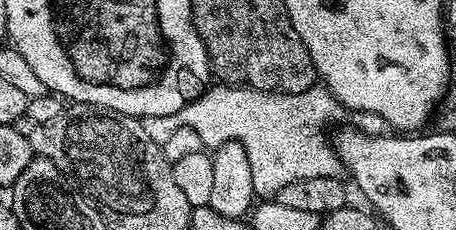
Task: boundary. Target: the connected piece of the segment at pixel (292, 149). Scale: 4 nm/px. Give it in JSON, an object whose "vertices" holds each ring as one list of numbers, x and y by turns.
{"vertices":[[217,83,216,86,208,89,204,94,200,95,198,100,189,101,188,106,183,106,178,112,178,117,182,123,182,127,190,128,200,136,203,147,213,150,218,148,226,141,238,141,245,148,245,153,248,154,249,166,252,170,252,184,255,193,262,198,270,198,274,195,277,195,284,186,288,185,291,182,299,181,300,178,320,178,320,177,339,177,342,172,341,167,341,157,338,157,335,154,333,145,329,142,329,139,325,138,322,134,322,126,333,116,337,111,339,112,339,103,338,100,328,91,325,85,315,84,310,87,308,90,300,92,266,92,266,91,257,91,255,88,248,88,245,86,235,86,227,85,225,83]]}

